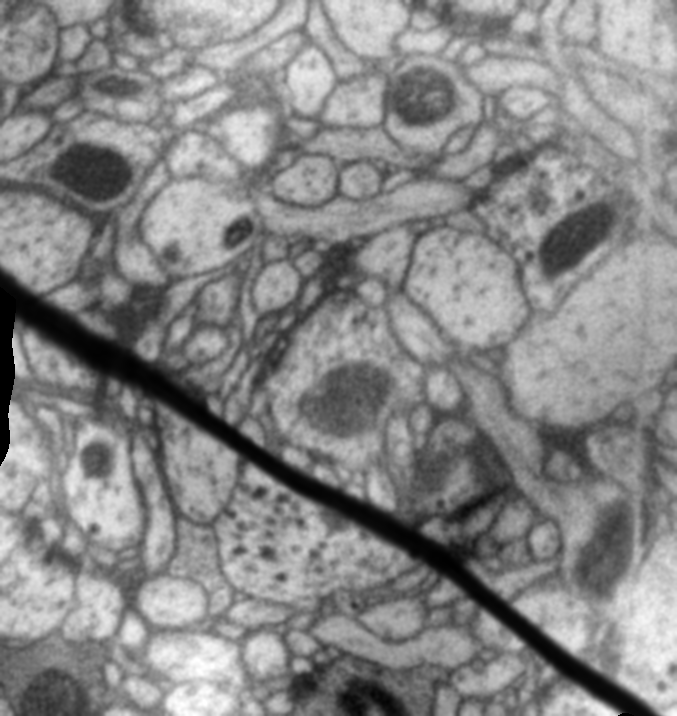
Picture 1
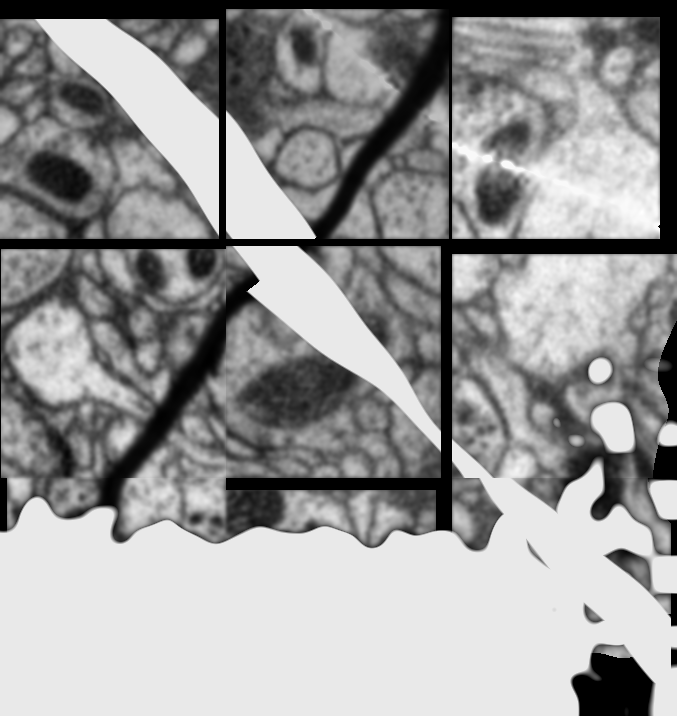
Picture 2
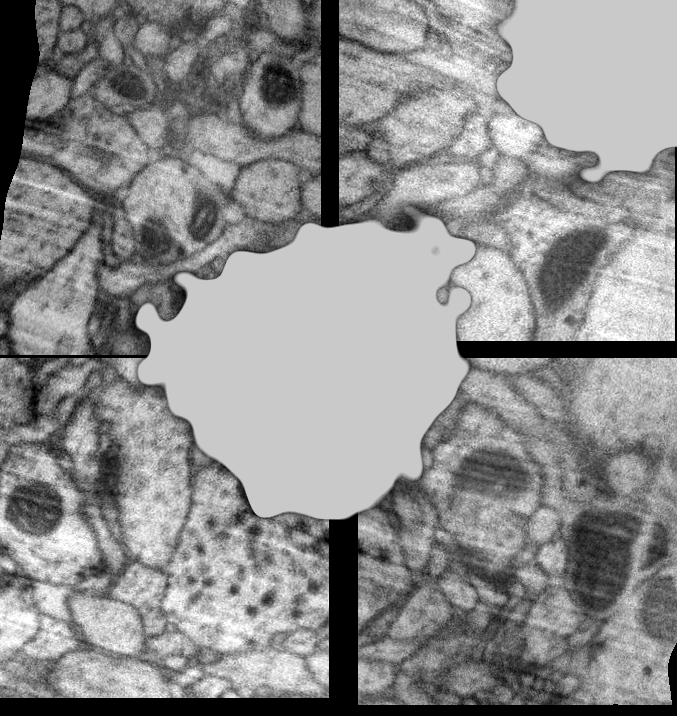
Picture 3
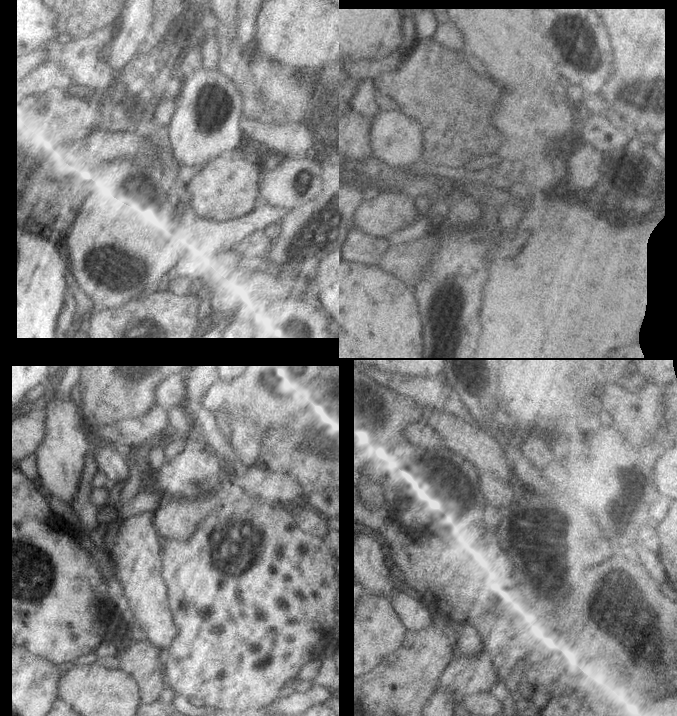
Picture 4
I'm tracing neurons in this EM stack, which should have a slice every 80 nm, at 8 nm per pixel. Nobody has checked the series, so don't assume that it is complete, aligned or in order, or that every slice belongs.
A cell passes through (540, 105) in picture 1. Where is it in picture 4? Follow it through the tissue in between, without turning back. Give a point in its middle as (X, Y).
(395, 136)

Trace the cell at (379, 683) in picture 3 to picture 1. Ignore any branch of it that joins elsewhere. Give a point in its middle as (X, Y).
(404, 617)

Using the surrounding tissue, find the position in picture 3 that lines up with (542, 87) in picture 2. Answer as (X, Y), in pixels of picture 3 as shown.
(629, 196)

